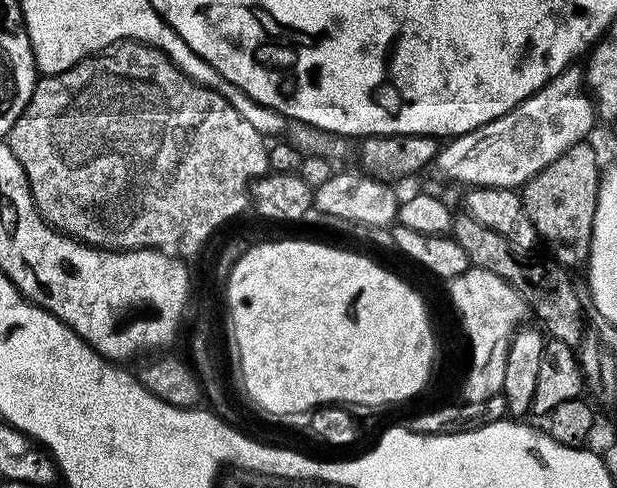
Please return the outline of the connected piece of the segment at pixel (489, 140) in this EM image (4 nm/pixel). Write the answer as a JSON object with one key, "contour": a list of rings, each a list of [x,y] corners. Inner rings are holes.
{"contour":[[[577,65],[570,66],[559,77],[549,80],[540,87],[531,97],[527,97],[515,109],[503,113],[495,121],[483,125],[479,129],[471,129],[467,133],[450,138],[449,143],[440,148],[435,160],[435,168],[445,179],[454,179],[457,183],[465,183],[466,188],[471,187],[511,187],[520,189],[535,173],[539,173],[555,161],[571,145],[588,140],[595,124],[595,104],[587,94],[582,68]]]}

